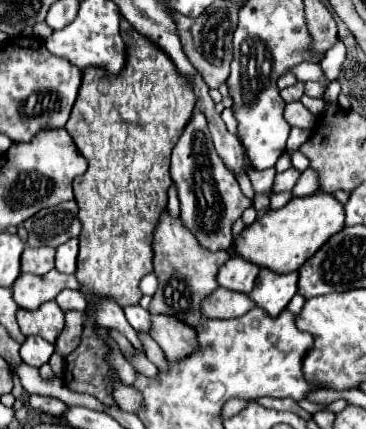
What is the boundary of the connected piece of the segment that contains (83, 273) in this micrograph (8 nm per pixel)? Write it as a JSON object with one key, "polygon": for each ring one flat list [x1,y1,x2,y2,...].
{"polygon":[[126,19,120,23,120,35,128,47,128,63,124,65,124,71,120,71,120,75,108,75,108,71,100,71,100,67,84,71,80,93,66,129,80,153,88,159,86,173,74,179,74,199,80,207,78,217,82,221,76,277,88,299,94,295,112,297,120,307,126,307,138,305,142,297,138,283,144,275,152,273,152,231,168,203,166,191,172,185,170,153,176,139,182,135,184,125,190,121,196,97,192,83,176,71,172,59,168,59,156,43,140,35]]}

